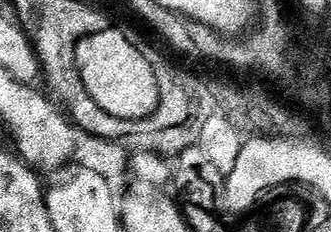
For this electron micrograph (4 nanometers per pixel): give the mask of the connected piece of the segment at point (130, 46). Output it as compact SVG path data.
M111 29L84 36L75 49L75 61L82 74L84 85L92 95L92 101L96 101L96 105L100 105L105 112L121 119L146 119L158 108L160 89L157 87L152 65L146 60L146 51L138 48L134 43L129 43L124 32Z

